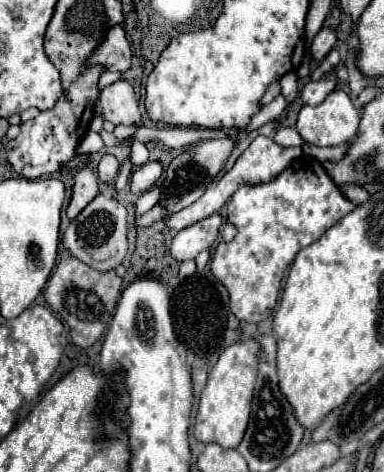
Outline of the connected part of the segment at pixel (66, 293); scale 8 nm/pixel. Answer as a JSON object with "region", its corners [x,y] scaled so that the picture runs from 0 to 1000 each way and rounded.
{"region":[[[182,540],[177,549],[161,549],[141,566],[125,604],[115,612],[115,629],[120,642],[156,667],[156,676],[177,684],[188,722],[203,735],[240,735],[260,718],[266,701],[276,701],[302,638],[313,629],[313,617],[318,617],[318,591],[302,583],[302,574],[266,578],[234,570],[224,557]]]}

